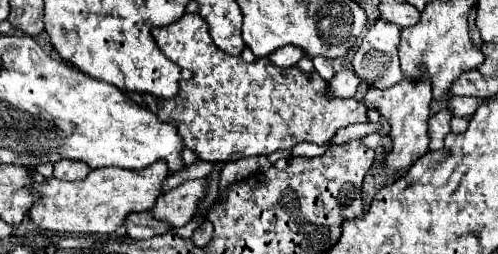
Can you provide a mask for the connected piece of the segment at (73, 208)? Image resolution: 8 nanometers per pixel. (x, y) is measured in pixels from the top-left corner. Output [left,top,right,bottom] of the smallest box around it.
[30,161,168,237]

